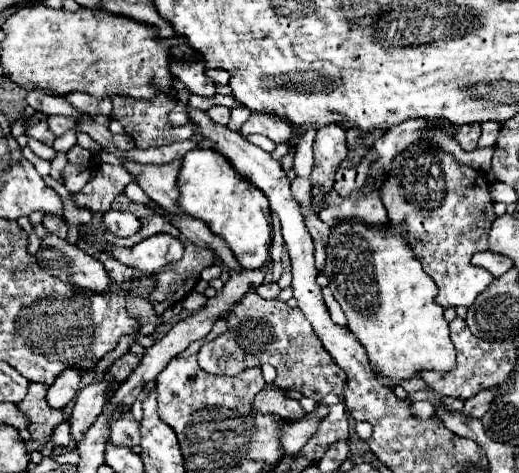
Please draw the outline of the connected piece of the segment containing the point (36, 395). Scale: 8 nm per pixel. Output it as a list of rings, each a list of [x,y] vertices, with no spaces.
[[[31,384],[27,396],[17,404],[17,408],[27,416],[29,420],[29,434],[37,442],[49,442],[49,436],[57,424],[61,424],[63,410],[53,410],[47,400],[47,384]]]

